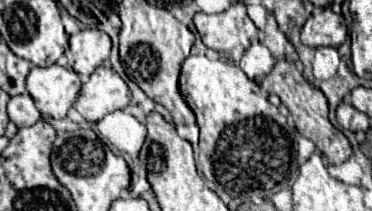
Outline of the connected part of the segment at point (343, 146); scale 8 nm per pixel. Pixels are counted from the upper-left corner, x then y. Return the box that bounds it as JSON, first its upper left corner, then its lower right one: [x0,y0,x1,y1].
[266,60,352,164]

